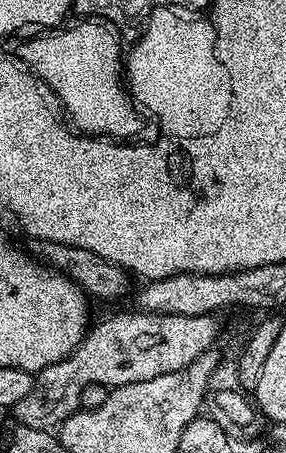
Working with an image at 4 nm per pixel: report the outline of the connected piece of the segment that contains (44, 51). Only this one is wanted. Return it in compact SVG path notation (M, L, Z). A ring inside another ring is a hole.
M72 25L62 30L46 34L43 42L25 46L23 56L57 89L82 128L120 135L137 132L137 117L117 80L117 42L113 32L108 28L74 28Z

